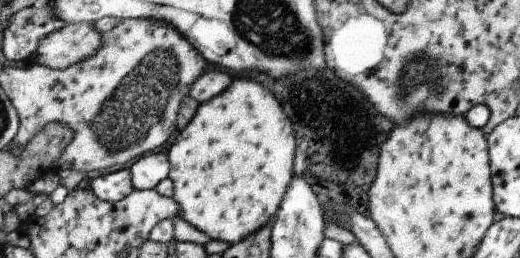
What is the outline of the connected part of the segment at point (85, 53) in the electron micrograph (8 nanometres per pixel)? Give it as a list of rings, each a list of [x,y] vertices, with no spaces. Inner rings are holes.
[[[93,23],[68,24],[42,39],[33,62],[54,69],[66,69],[90,59],[104,45],[103,34]]]

